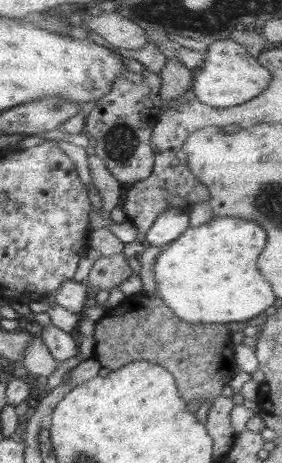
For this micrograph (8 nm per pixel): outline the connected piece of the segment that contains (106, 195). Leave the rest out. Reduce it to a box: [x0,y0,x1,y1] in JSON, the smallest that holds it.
[87,153,123,214]

